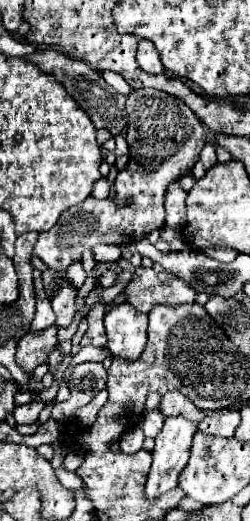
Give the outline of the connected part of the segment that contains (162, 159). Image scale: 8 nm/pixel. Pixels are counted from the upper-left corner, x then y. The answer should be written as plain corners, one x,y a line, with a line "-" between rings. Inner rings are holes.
154,88
128,94
126,118
128,126
124,136
130,160
128,168
120,170
116,176
114,198
96,200
94,196
88,196
82,204
62,212
52,230
38,234
34,254
52,270
66,270
74,262
80,262
84,250
92,250
96,244
132,244
160,228
166,216
162,198
168,184
196,164
198,154
208,140
204,124
180,98
-
118,202
126,202
126,206
118,206

